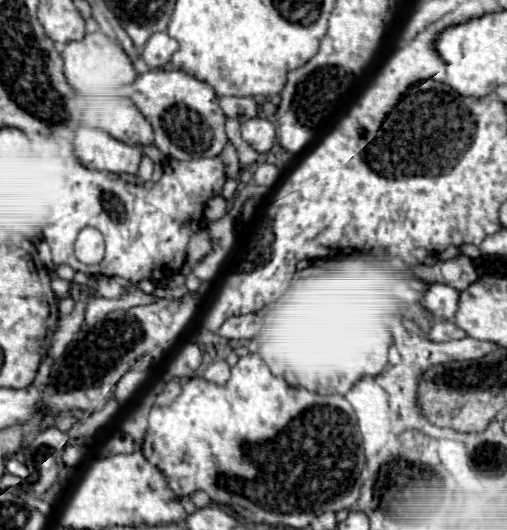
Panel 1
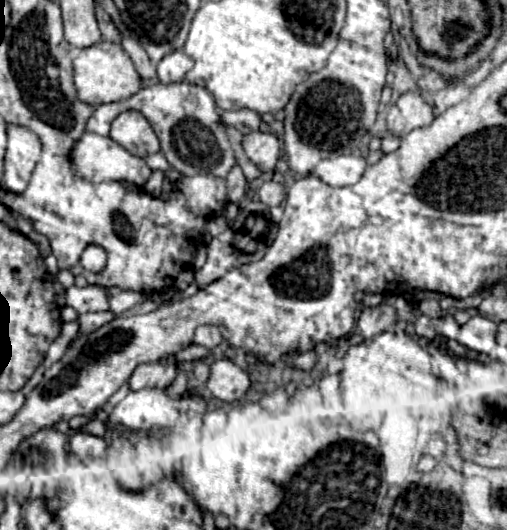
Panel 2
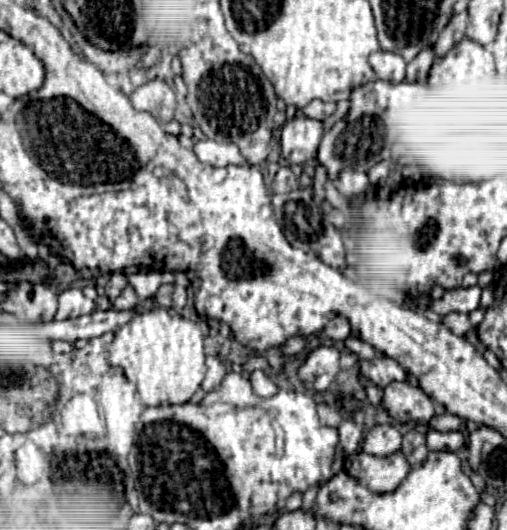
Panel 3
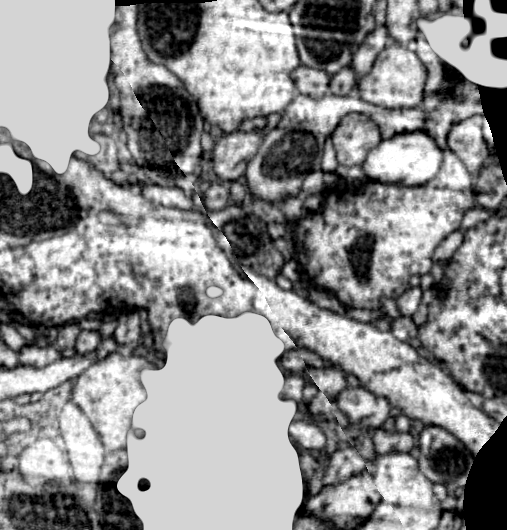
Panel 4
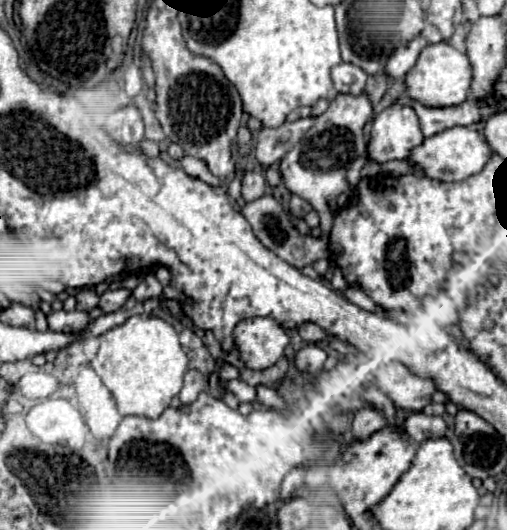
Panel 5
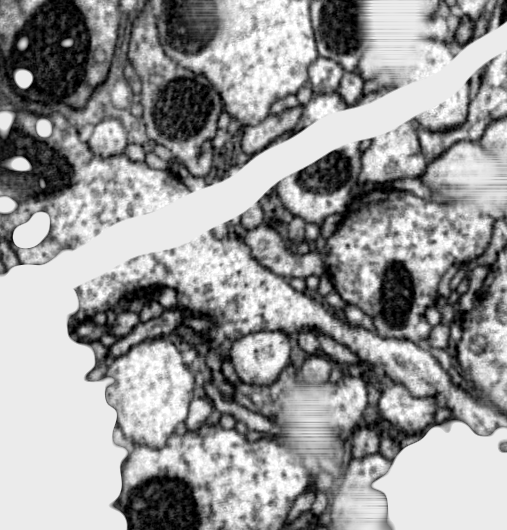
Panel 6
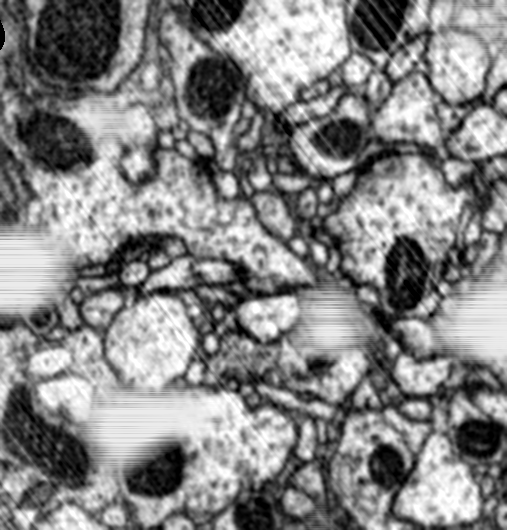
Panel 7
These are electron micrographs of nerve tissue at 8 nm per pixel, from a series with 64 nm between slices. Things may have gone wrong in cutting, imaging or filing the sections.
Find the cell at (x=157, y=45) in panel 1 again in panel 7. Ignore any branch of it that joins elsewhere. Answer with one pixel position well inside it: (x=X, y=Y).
(x=357, y=69)

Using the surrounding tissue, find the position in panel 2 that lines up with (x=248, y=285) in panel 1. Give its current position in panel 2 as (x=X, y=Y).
(x=308, y=317)

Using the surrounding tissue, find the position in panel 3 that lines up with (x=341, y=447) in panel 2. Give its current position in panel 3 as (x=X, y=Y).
(x=178, y=426)

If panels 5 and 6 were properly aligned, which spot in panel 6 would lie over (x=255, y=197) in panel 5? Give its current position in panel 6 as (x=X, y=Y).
(x=254, y=221)

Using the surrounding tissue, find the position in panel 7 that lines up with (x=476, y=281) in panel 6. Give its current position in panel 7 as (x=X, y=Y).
(x=484, y=251)

